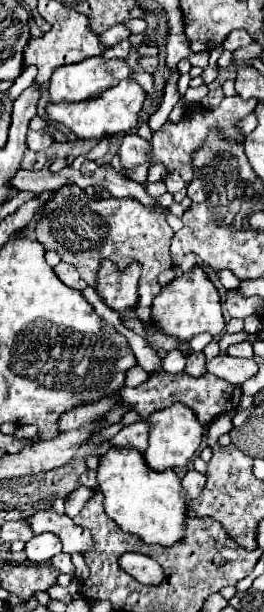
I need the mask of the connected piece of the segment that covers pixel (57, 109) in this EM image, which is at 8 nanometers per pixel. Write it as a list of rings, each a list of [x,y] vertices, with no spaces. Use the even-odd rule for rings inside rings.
[[[124,79],[116,87],[106,89],[100,97],[82,103],[48,103],[46,113],[50,121],[68,127],[78,139],[100,139],[104,135],[116,135],[134,129],[138,125],[144,99],[146,99],[146,91],[136,81]]]

